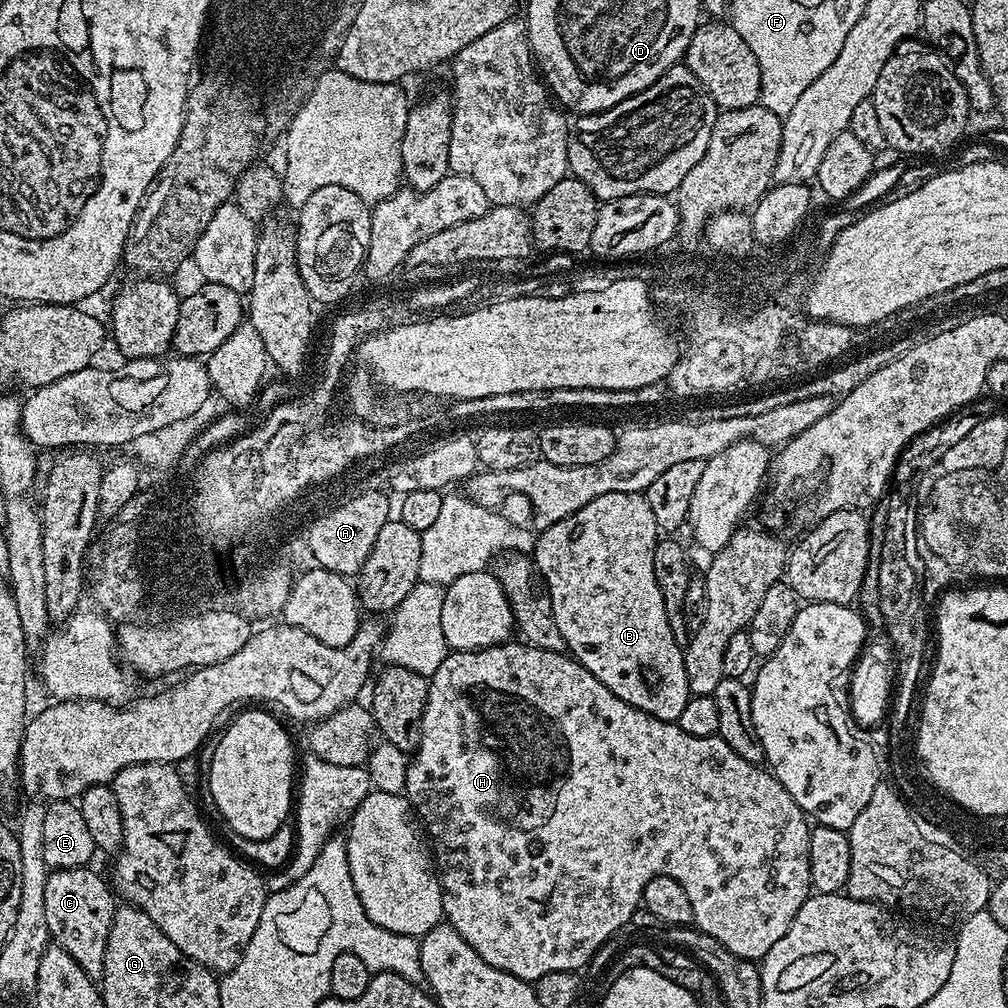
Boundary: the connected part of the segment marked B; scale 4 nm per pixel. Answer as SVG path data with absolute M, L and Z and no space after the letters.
M639 492L630 494L602 494L602 498L594 498L594 502L586 502L582 510L562 518L562 522L554 522L554 526L543 529L535 537L534 567L540 576L544 575L543 587L546 589L547 603L552 607L552 616L558 624L558 629L565 639L566 649L606 690L610 690L622 702L642 710L659 720L679 721L682 709L686 706L690 695L686 682L686 666L684 665L684 648L676 641L672 633L673 621L670 619L666 606L662 602L662 590L658 590L658 582L654 578L654 546L658 539L658 529L654 522L654 514L650 510L647 495Z

